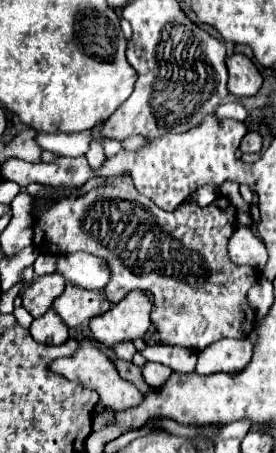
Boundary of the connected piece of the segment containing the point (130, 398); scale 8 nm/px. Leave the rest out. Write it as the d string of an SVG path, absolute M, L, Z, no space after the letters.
M80 341L80 349L78 353L74 353L72 357L64 357L64 359L56 359L52 363L52 371L56 373L62 373L66 379L82 385L82 387L88 387L88 389L94 389L98 391L100 395L100 403L104 403L108 409L112 409L114 413L116 411L126 411L126 409L132 409L136 407L138 403L144 401L144 395L138 391L138 387L126 379L122 379L114 367L114 363L104 355L100 353L90 341Z

